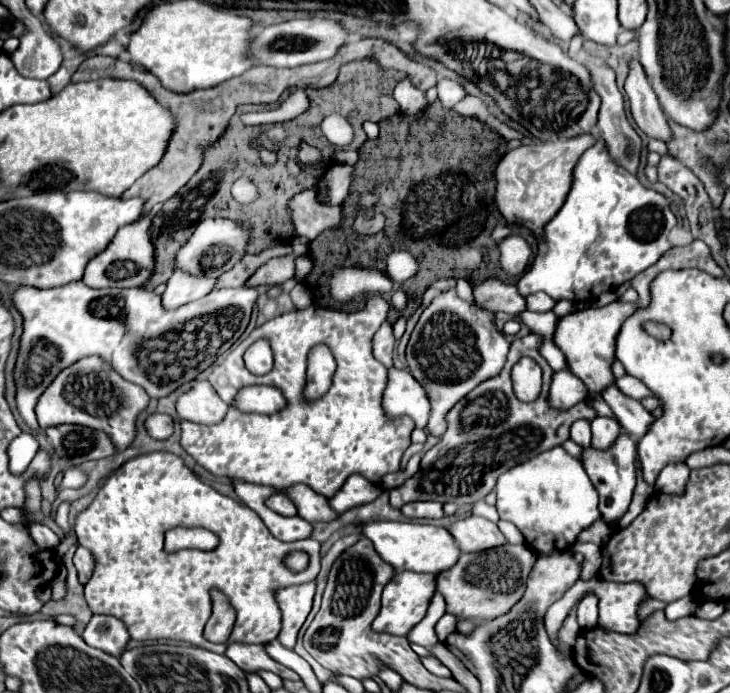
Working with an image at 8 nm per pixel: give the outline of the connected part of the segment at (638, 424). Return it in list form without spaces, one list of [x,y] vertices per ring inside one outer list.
[[[610,386],[606,388],[606,392],[602,392],[602,398],[606,400],[606,404],[612,408],[618,424],[632,436],[642,438],[648,430],[648,422],[652,422],[652,416],[648,410],[644,410],[644,406],[626,396],[624,392],[618,392],[618,386]]]

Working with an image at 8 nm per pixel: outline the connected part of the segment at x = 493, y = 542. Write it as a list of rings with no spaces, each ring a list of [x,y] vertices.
[[[468,516],[464,520],[456,520],[448,530],[452,532],[462,552],[480,552],[506,544],[506,538],[498,530],[498,526],[480,516]]]

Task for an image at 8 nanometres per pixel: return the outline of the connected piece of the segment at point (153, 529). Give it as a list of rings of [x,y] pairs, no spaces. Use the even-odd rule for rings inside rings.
[[[150,452],[122,464],[106,480],[106,484],[98,490],[96,498],[77,518],[80,519],[80,545],[88,548],[96,560],[93,576],[84,585],[85,600],[92,614],[110,614],[122,620],[132,640],[184,640],[188,644],[206,648],[216,654],[224,654],[226,648],[234,642],[268,644],[280,632],[280,608],[276,602],[276,590],[306,584],[314,580],[320,572],[320,542],[312,538],[296,542],[276,540],[254,510],[200,482],[194,476],[194,472],[182,462],[182,458],[170,452]],[[176,526],[206,528],[220,538],[220,544],[216,546],[216,550],[208,552],[180,550],[176,554],[166,554],[164,534]],[[294,548],[302,548],[310,556],[308,568],[298,574],[290,572],[282,564],[282,556]],[[214,588],[218,588],[236,610],[236,626],[226,644],[212,644],[202,636],[204,624],[212,614],[210,590]]]

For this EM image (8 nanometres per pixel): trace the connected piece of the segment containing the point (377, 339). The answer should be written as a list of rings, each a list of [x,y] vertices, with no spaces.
[[[384,322],[380,330],[372,338],[372,354],[376,360],[380,360],[386,368],[392,366],[392,350],[394,350],[394,334],[392,326]]]

